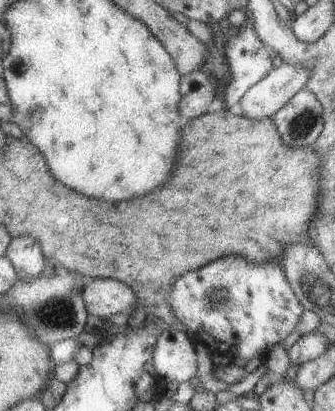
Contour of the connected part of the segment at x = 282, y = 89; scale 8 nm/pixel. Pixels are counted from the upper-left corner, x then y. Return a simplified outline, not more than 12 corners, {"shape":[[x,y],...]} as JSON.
{"shape":[[284,61],[247,90],[242,116],[273,117],[309,72]]}

